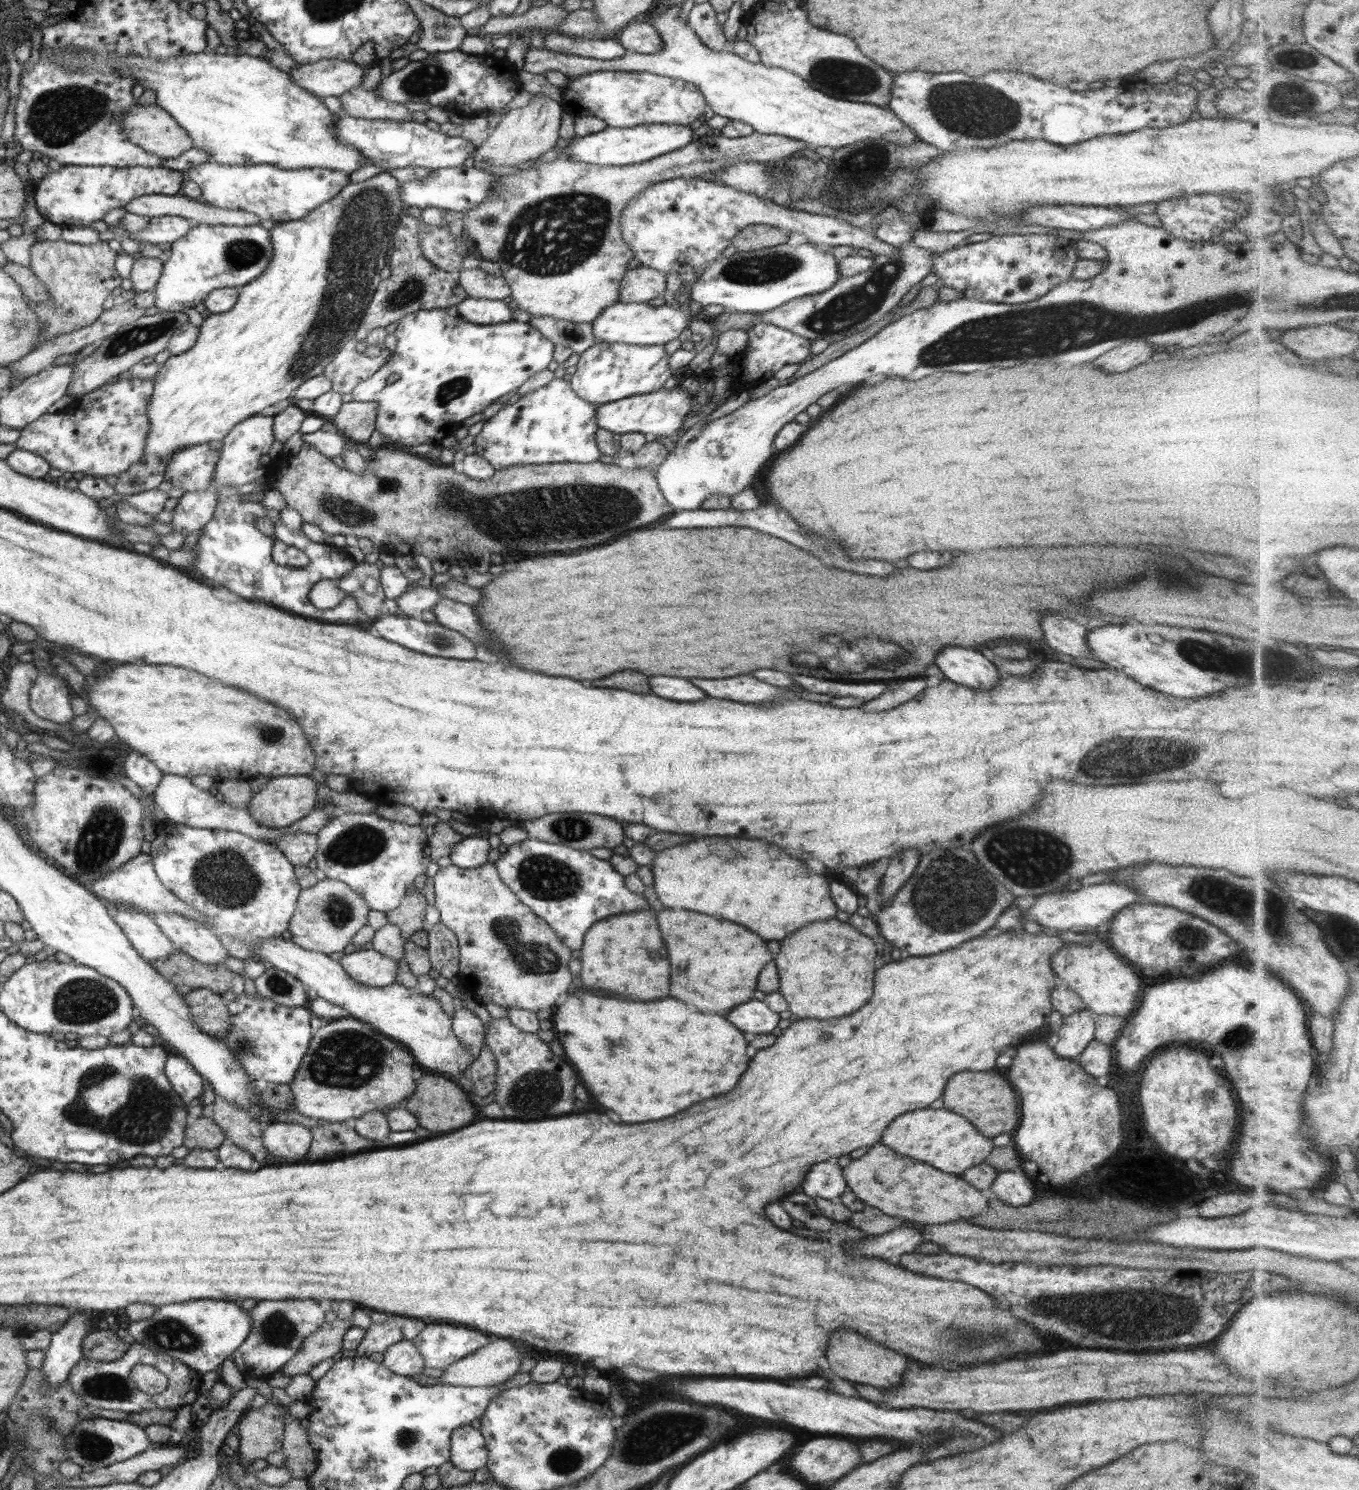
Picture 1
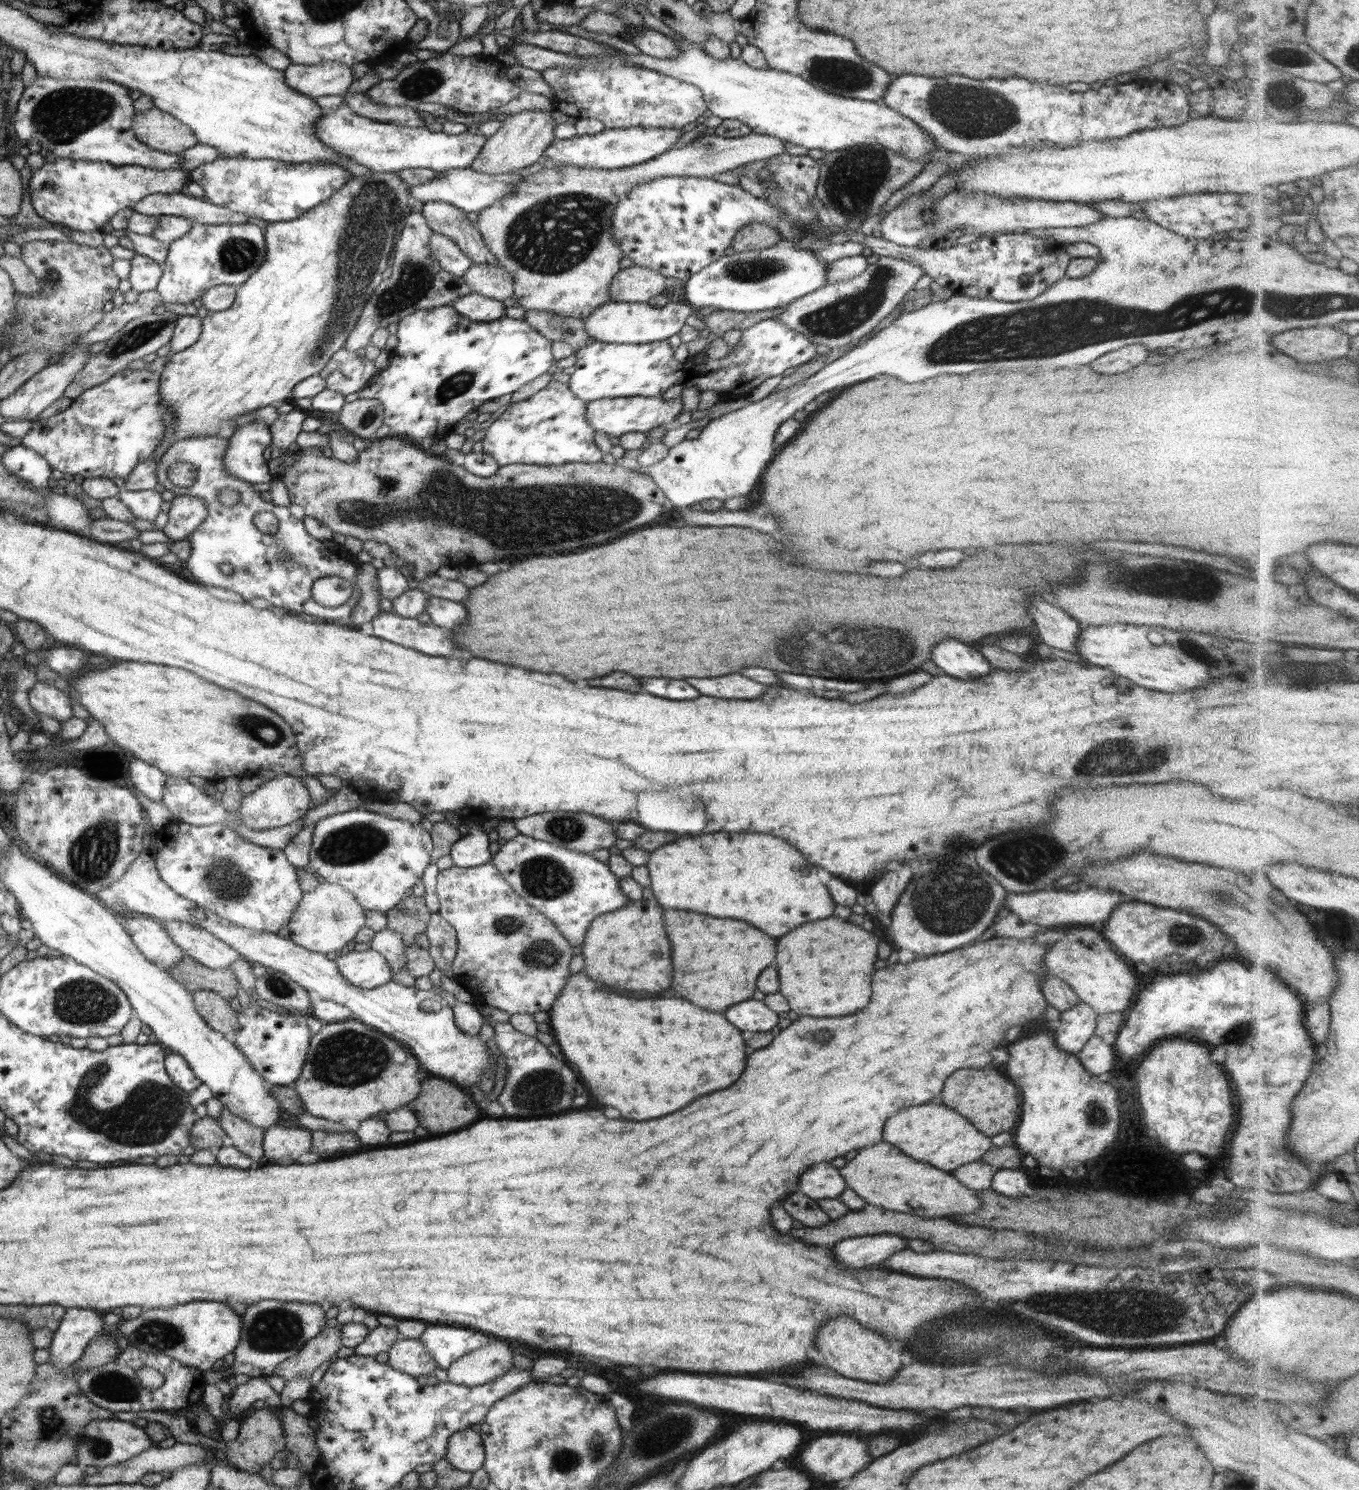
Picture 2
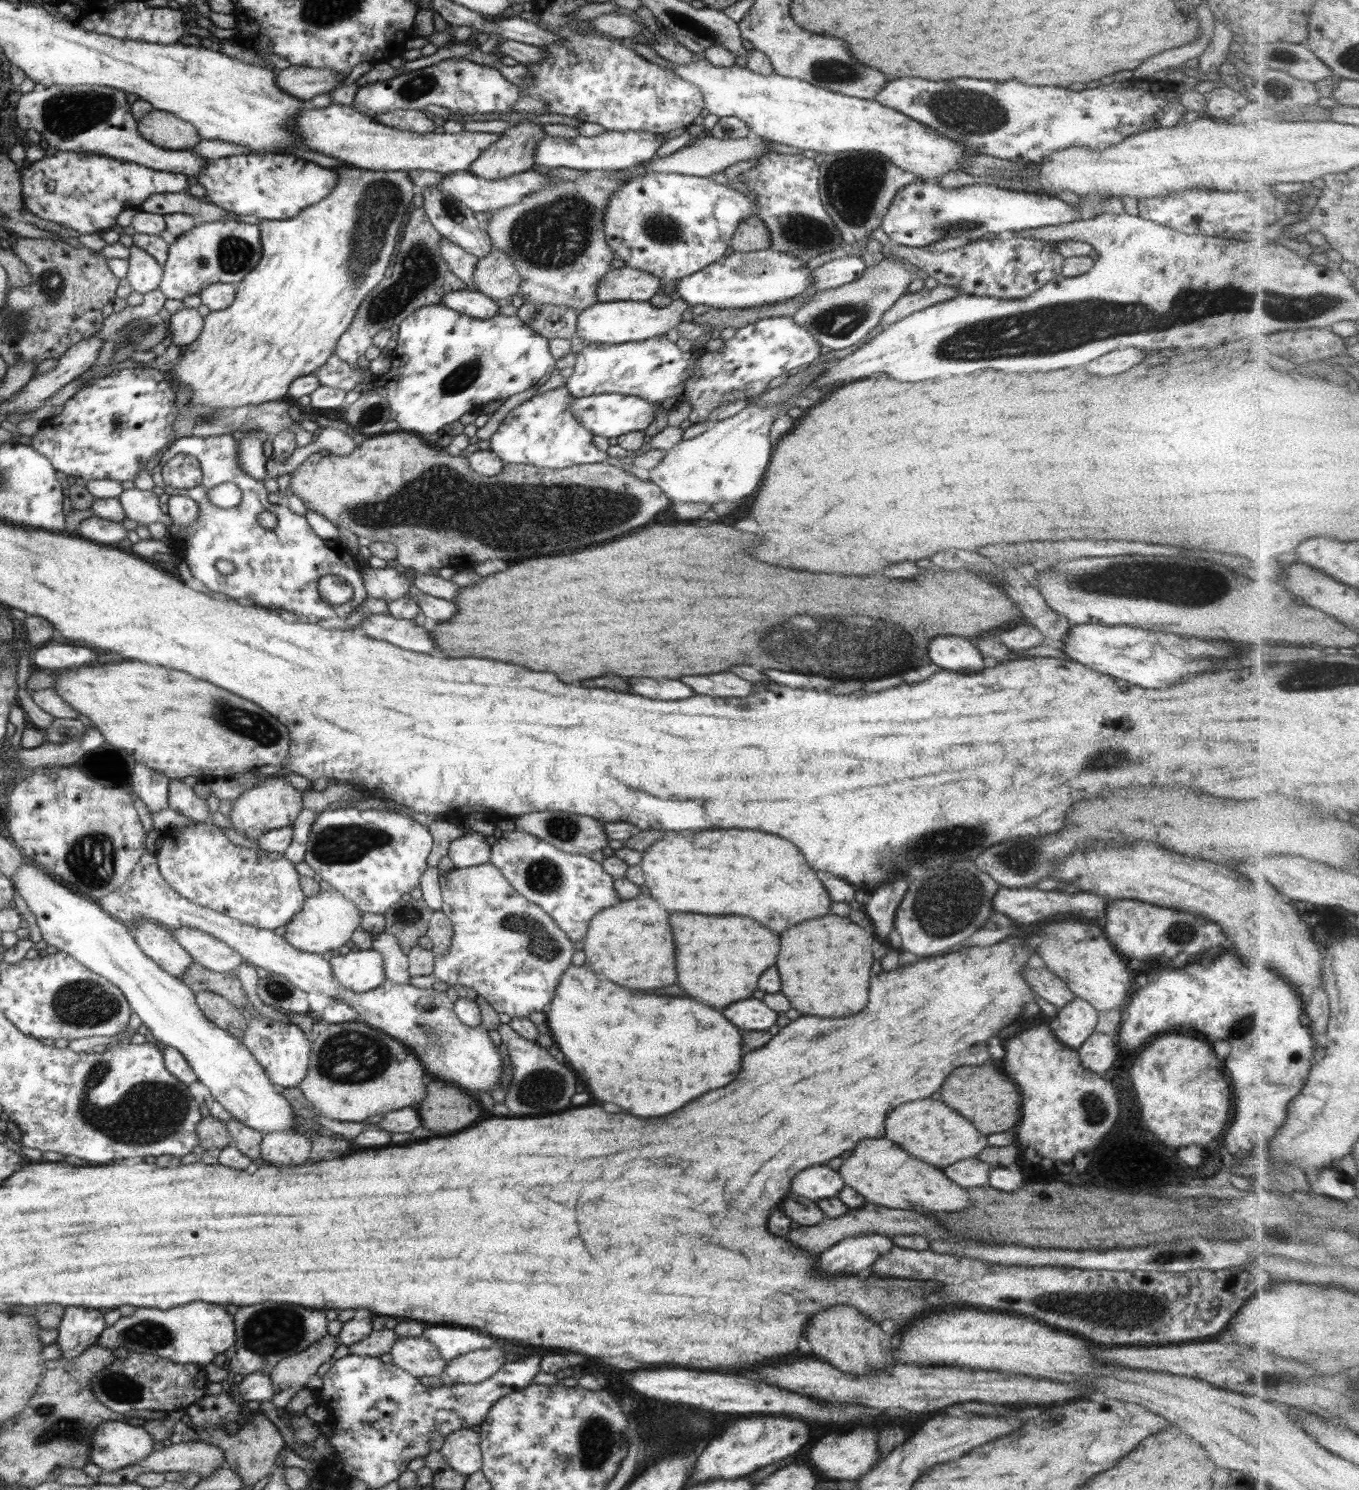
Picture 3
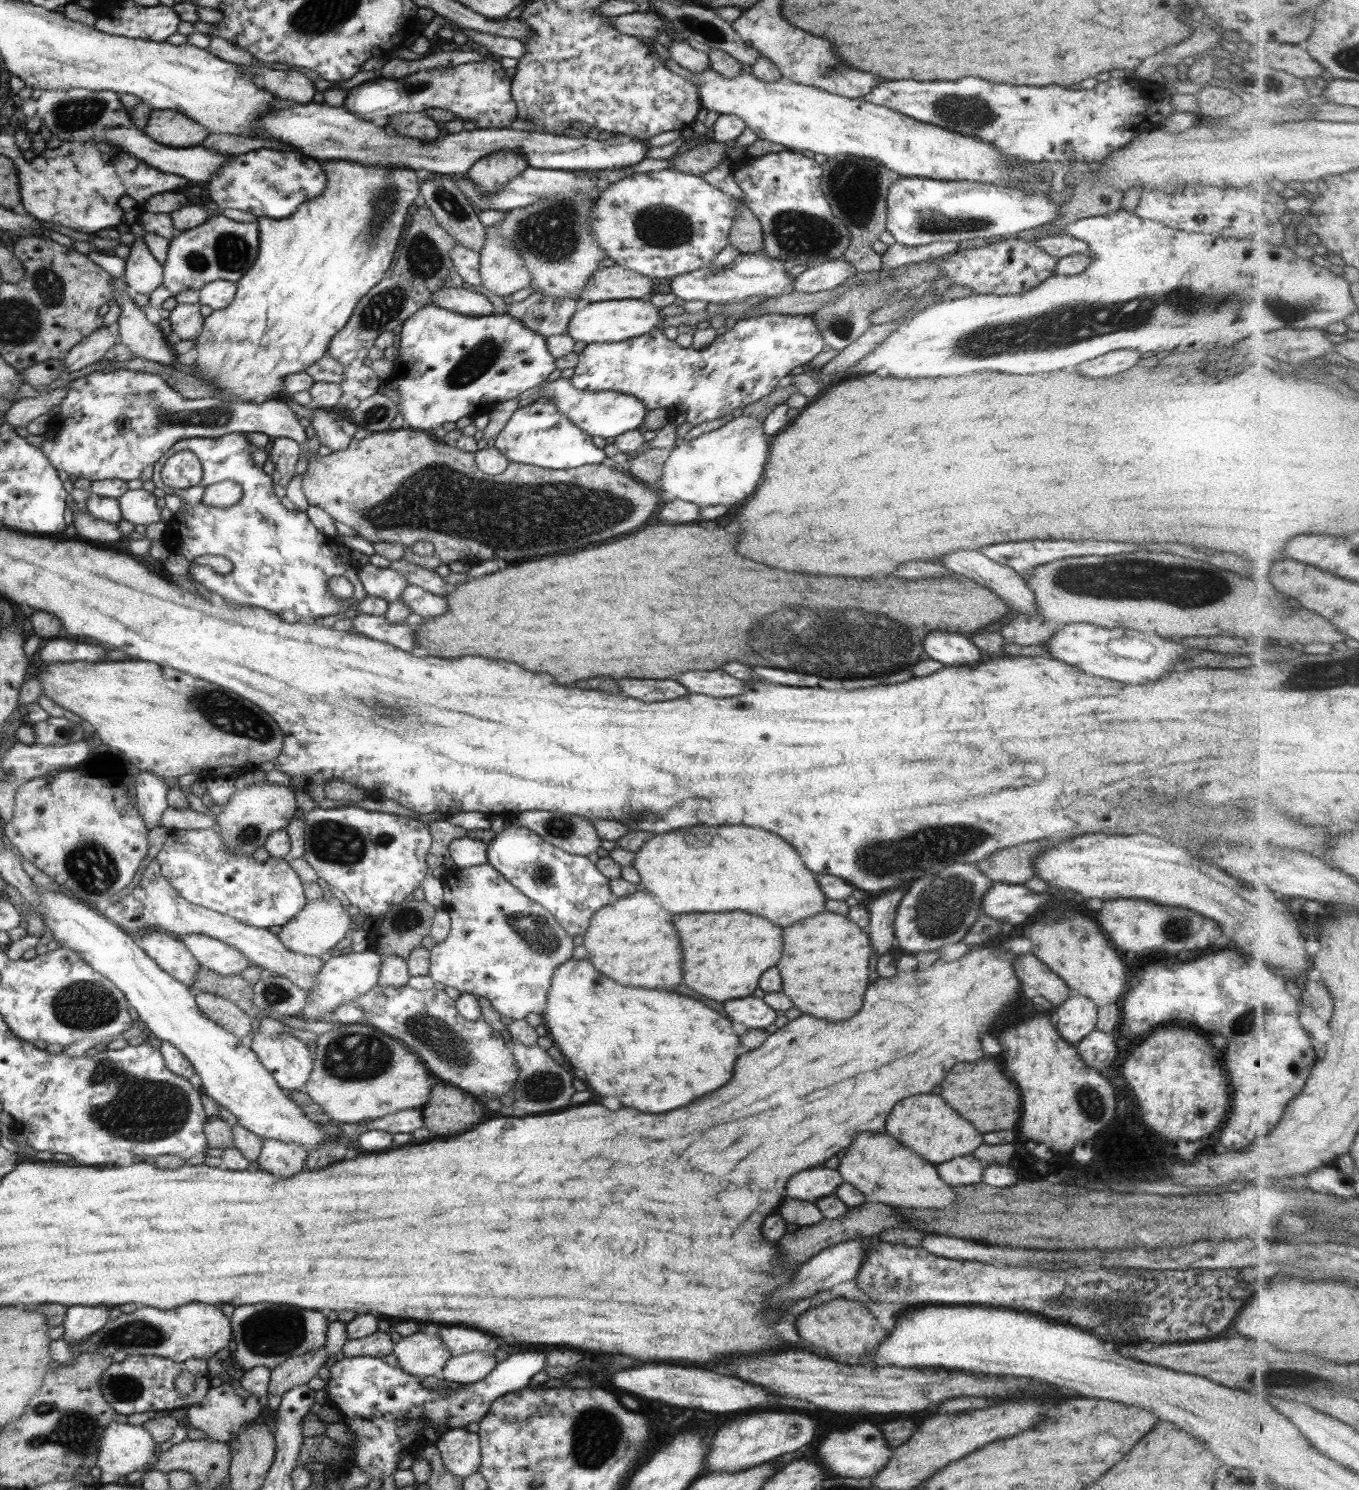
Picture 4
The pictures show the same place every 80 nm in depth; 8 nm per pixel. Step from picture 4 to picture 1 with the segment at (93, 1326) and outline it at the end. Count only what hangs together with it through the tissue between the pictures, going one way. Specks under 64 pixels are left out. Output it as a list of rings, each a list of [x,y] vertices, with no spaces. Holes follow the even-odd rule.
[[[71,1314],[63,1328],[52,1334],[50,1347],[44,1350],[42,1371],[49,1389],[66,1384],[70,1372],[83,1358],[82,1341],[91,1332],[90,1318],[86,1314]]]

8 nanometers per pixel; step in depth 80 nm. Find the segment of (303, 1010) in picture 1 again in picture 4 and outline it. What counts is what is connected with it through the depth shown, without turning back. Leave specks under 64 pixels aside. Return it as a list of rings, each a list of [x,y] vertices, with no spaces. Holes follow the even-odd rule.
[[[256,1025],[252,1033],[255,1037],[250,1042],[251,1048],[280,1086],[288,1091],[302,1090],[312,1071],[310,1050],[304,1042],[285,1032],[273,1035],[259,1033]]]

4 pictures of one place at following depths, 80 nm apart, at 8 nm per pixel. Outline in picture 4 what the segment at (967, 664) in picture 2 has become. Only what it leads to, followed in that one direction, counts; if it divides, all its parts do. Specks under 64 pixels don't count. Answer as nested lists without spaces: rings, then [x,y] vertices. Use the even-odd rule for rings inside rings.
[[[934,630],[924,638],[924,652],[944,666],[977,665],[982,658],[982,652],[970,638],[940,630]]]

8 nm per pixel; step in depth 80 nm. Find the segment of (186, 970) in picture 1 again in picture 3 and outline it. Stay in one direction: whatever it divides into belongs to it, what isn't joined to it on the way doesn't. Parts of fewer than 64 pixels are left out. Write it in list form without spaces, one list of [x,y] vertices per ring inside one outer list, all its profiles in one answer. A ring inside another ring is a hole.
[[[194,962],[188,971],[179,977],[185,981],[196,993],[214,992],[226,997],[232,1005],[245,1008],[249,1003],[243,984],[235,972],[212,972]]]

